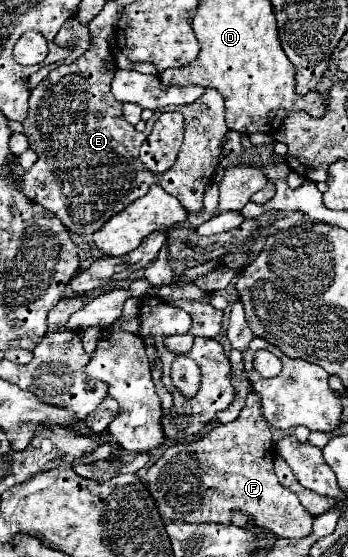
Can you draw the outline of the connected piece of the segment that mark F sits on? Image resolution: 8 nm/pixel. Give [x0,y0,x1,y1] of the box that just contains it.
[147,393,313,539]

